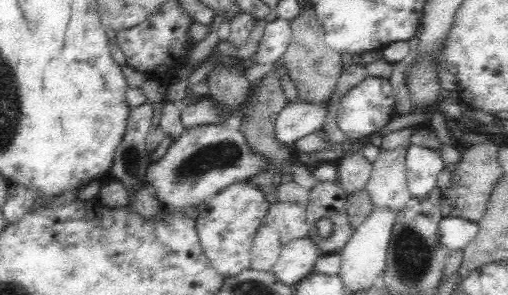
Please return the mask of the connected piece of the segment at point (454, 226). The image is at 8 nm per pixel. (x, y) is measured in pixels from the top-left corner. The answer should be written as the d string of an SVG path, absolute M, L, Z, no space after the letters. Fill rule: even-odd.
M443 217L438 225L440 246L448 249L448 252L463 252L474 242L478 231L478 223L460 217Z

